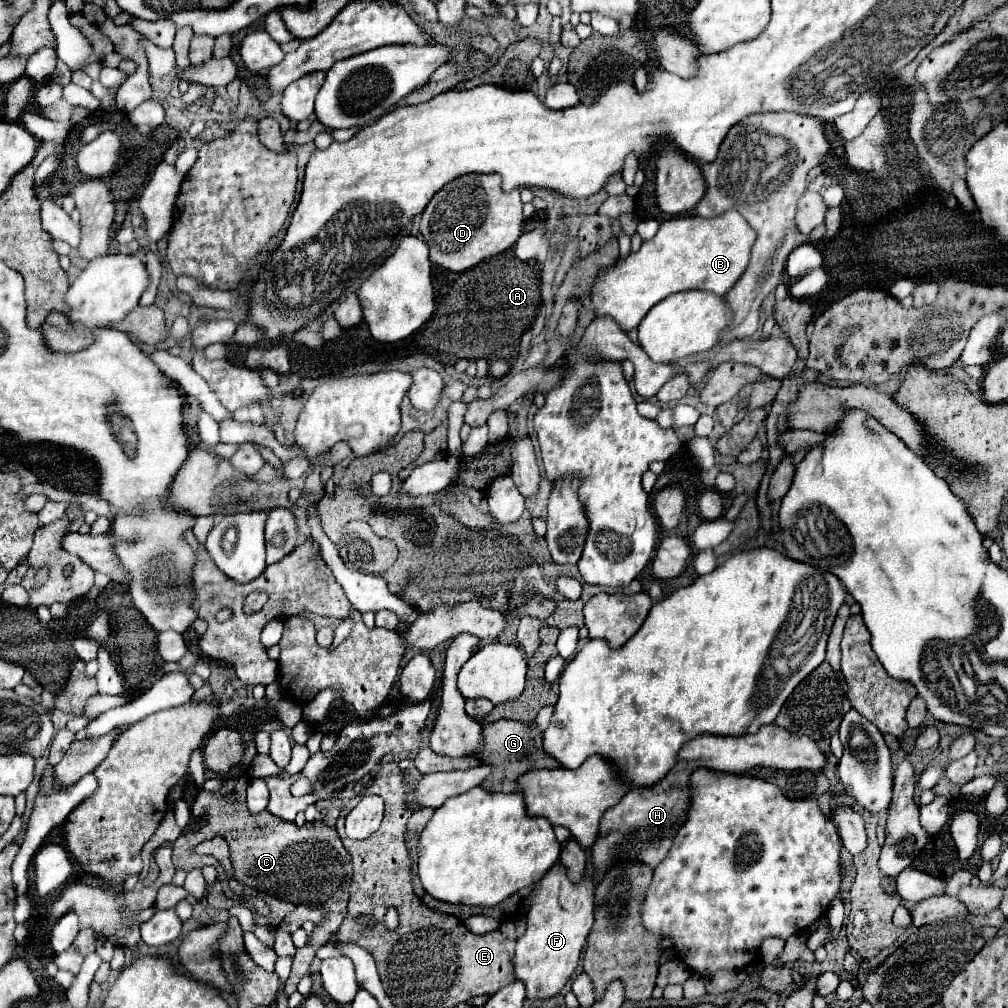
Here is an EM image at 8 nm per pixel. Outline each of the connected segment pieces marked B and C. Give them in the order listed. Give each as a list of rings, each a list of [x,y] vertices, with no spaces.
[[[724,211],[718,217],[676,217],[660,225],[654,239],[644,241],[638,253],[620,259],[612,269],[602,271],[592,289],[596,315],[610,315],[624,331],[640,325],[642,317],[664,297],[690,289],[706,289],[724,297],[742,277],[750,261],[756,231],[738,215]]]
[[[222,727],[208,737],[204,747],[204,764],[213,772],[220,773],[224,777],[224,783],[222,789],[218,789],[216,793],[200,793],[196,797],[194,807],[200,809],[198,819],[202,819],[202,825],[196,831],[186,831],[172,847],[174,855],[178,855],[178,849],[188,851],[196,843],[220,835],[222,839],[226,839],[230,847],[230,861],[234,867],[234,879],[238,883],[264,891],[270,897],[290,901],[294,905],[324,907],[328,911],[326,919],[308,937],[308,943],[300,947],[294,955],[292,973],[284,987],[284,995],[290,997],[296,991],[298,981],[310,973],[310,963],[316,957],[316,951],[322,945],[326,945],[332,933],[338,931],[340,923],[348,913],[346,903],[350,897],[352,859],[344,849],[334,827],[328,827],[318,821],[298,827],[296,823],[286,823],[270,815],[268,811],[250,815],[246,807],[248,775],[230,777],[232,767],[240,763],[242,755],[244,755],[244,743],[238,731]]]

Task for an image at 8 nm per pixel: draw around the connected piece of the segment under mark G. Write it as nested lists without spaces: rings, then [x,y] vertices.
[[[500,719],[482,729],[484,747],[478,753],[470,753],[470,757],[480,759],[480,763],[490,765],[490,775],[482,781],[482,789],[490,793],[512,793],[516,789],[518,775],[524,775],[530,769],[556,769],[558,763],[544,753],[542,749],[542,731],[532,727],[530,723]]]

